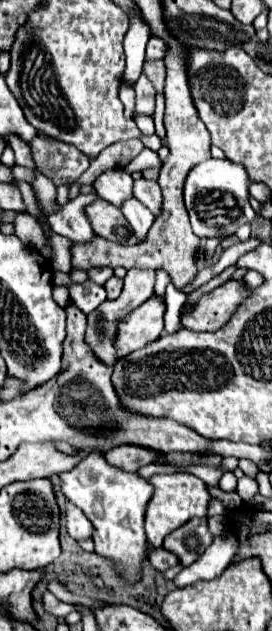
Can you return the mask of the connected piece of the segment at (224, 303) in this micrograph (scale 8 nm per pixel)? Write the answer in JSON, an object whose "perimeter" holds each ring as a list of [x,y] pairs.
{"perimeter":[[[226,280],[222,286],[202,296],[196,308],[182,316],[182,324],[188,330],[218,330],[232,318],[240,300],[246,300],[248,296],[252,296],[252,290],[244,280]]]}

